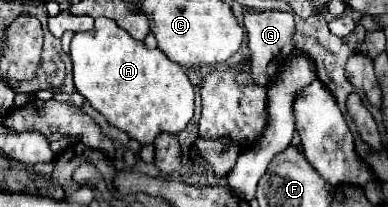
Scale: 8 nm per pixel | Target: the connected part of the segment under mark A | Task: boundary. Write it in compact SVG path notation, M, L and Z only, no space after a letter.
M97 18L93 30L73 36L69 54L73 60L73 76L77 92L83 94L91 102L91 106L107 118L111 126L117 126L119 130L127 132L141 144L153 144L161 132L177 134L193 118L195 90L183 68L177 66L177 62L165 58L161 50L149 50L145 42L131 38L125 30L117 26L117 22L109 18Z

